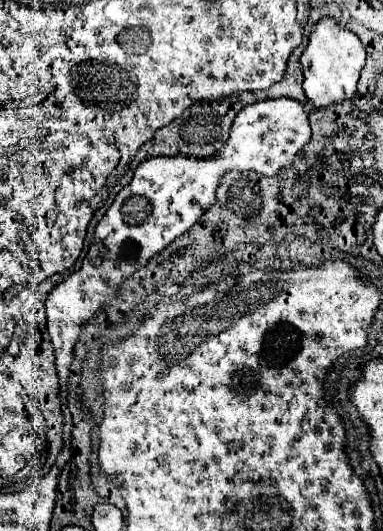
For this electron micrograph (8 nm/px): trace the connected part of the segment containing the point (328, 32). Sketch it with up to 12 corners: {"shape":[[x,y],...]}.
{"shape":[[322,18],[310,32],[304,94],[328,108],[356,94],[366,50]]}

